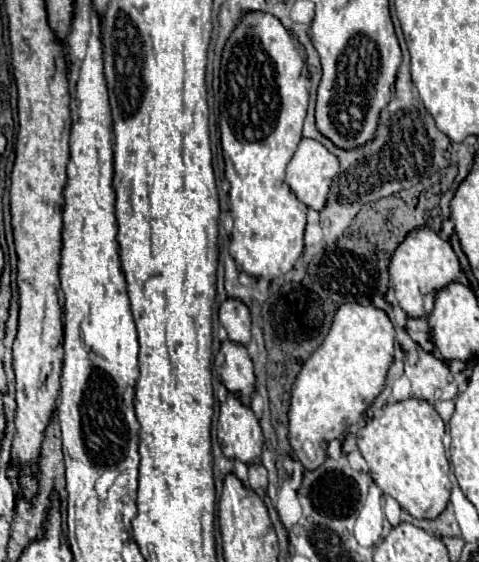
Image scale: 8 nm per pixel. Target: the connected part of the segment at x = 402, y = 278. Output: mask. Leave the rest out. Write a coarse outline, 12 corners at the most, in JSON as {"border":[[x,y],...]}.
{"border":[[412,230],[390,284],[410,318],[426,318],[460,262],[448,240]]}

